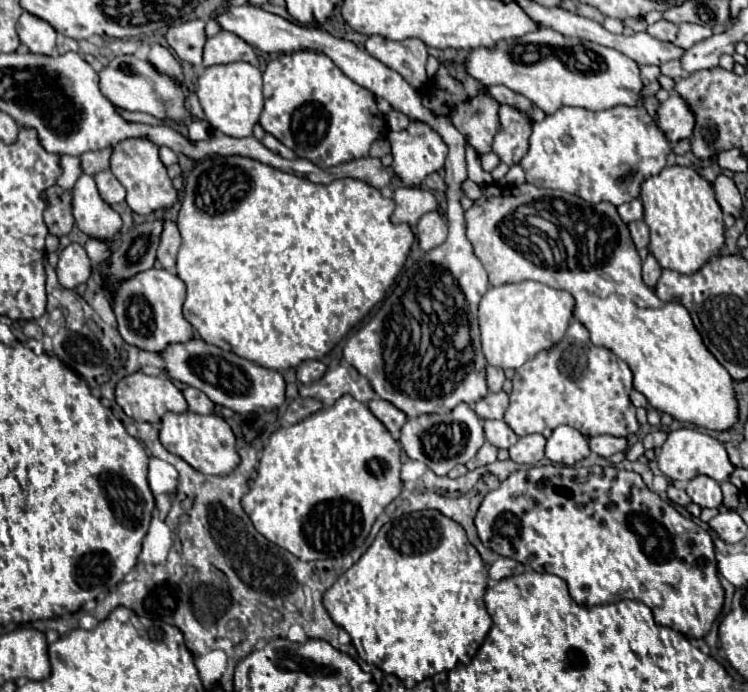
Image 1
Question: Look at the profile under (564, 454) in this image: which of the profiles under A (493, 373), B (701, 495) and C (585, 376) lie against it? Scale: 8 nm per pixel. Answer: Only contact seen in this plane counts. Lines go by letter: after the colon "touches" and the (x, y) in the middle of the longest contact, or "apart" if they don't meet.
A: apart
B: apart
C: touches (571, 427)

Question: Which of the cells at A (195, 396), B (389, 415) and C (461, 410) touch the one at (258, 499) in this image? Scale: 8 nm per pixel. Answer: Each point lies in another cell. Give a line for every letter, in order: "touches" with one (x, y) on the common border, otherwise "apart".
A: apart
B: touches (380, 421)
C: touches (399, 444)

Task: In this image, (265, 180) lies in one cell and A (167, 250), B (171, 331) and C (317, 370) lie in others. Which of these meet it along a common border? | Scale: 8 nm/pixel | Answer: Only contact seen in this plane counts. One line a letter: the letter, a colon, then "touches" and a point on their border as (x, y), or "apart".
A: touches (180, 244)
B: touches (184, 301)
C: touches (308, 359)

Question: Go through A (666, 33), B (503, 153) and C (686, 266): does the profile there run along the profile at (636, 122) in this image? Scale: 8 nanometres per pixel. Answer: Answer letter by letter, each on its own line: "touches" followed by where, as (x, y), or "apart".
A: apart
B: touches (528, 142)
C: touches (649, 177)

